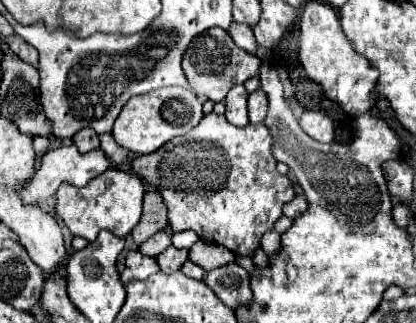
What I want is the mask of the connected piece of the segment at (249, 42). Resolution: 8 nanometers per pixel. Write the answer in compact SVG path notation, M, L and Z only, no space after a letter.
M231 23L229 27L229 35L233 37L233 41L237 43L237 47L245 49L247 53L255 53L257 51L257 43L255 43L255 37L253 37L253 29L249 25L243 25L243 23Z

